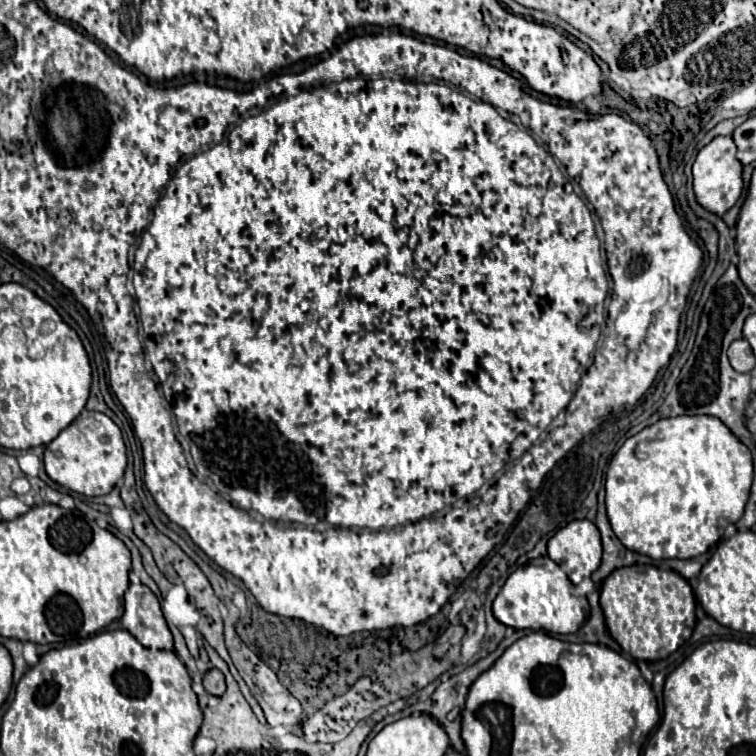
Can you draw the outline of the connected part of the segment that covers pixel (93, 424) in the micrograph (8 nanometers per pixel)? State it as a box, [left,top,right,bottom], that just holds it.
[44,409,126,497]

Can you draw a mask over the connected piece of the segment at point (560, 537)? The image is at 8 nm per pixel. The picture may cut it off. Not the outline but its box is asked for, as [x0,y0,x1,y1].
[548,519,602,585]

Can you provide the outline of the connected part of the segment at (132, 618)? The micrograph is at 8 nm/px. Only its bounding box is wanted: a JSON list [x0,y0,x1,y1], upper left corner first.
[122,583,174,649]

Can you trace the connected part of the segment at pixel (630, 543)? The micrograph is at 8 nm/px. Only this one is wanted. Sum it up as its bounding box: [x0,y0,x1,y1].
[606,415,754,559]

